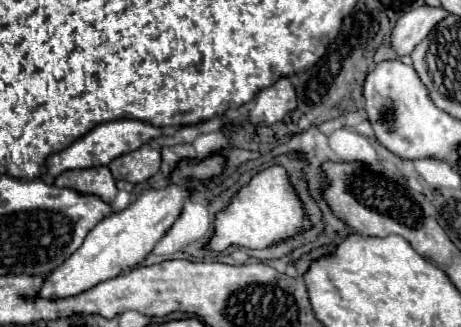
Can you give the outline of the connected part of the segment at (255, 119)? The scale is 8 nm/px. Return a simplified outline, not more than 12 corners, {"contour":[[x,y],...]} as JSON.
{"contour":[[288,77],[262,89],[250,109],[252,125],[272,125],[296,109]]}

